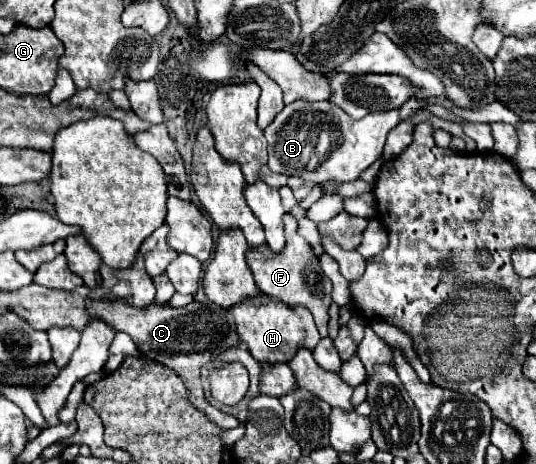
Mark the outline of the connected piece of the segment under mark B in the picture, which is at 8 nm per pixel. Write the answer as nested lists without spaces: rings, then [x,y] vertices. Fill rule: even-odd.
[[[295,100],[287,104],[275,120],[265,128],[269,148],[269,170],[299,176],[321,184],[325,180],[353,182],[357,176],[381,158],[389,130],[399,124],[399,108],[391,112],[369,114],[361,120],[353,120],[341,108],[327,102]]]

